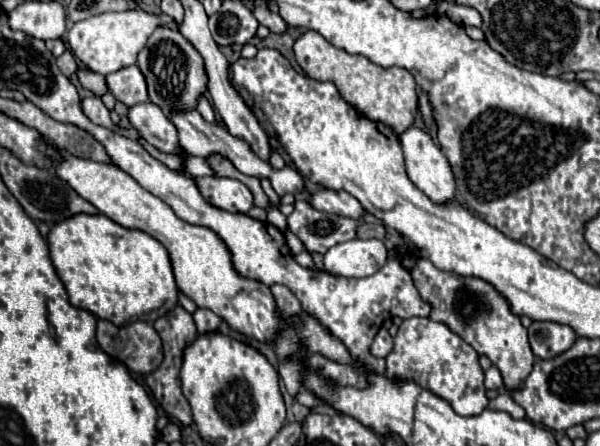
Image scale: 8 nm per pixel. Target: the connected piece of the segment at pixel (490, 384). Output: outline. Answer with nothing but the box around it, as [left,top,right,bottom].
[486,366,504,392]

